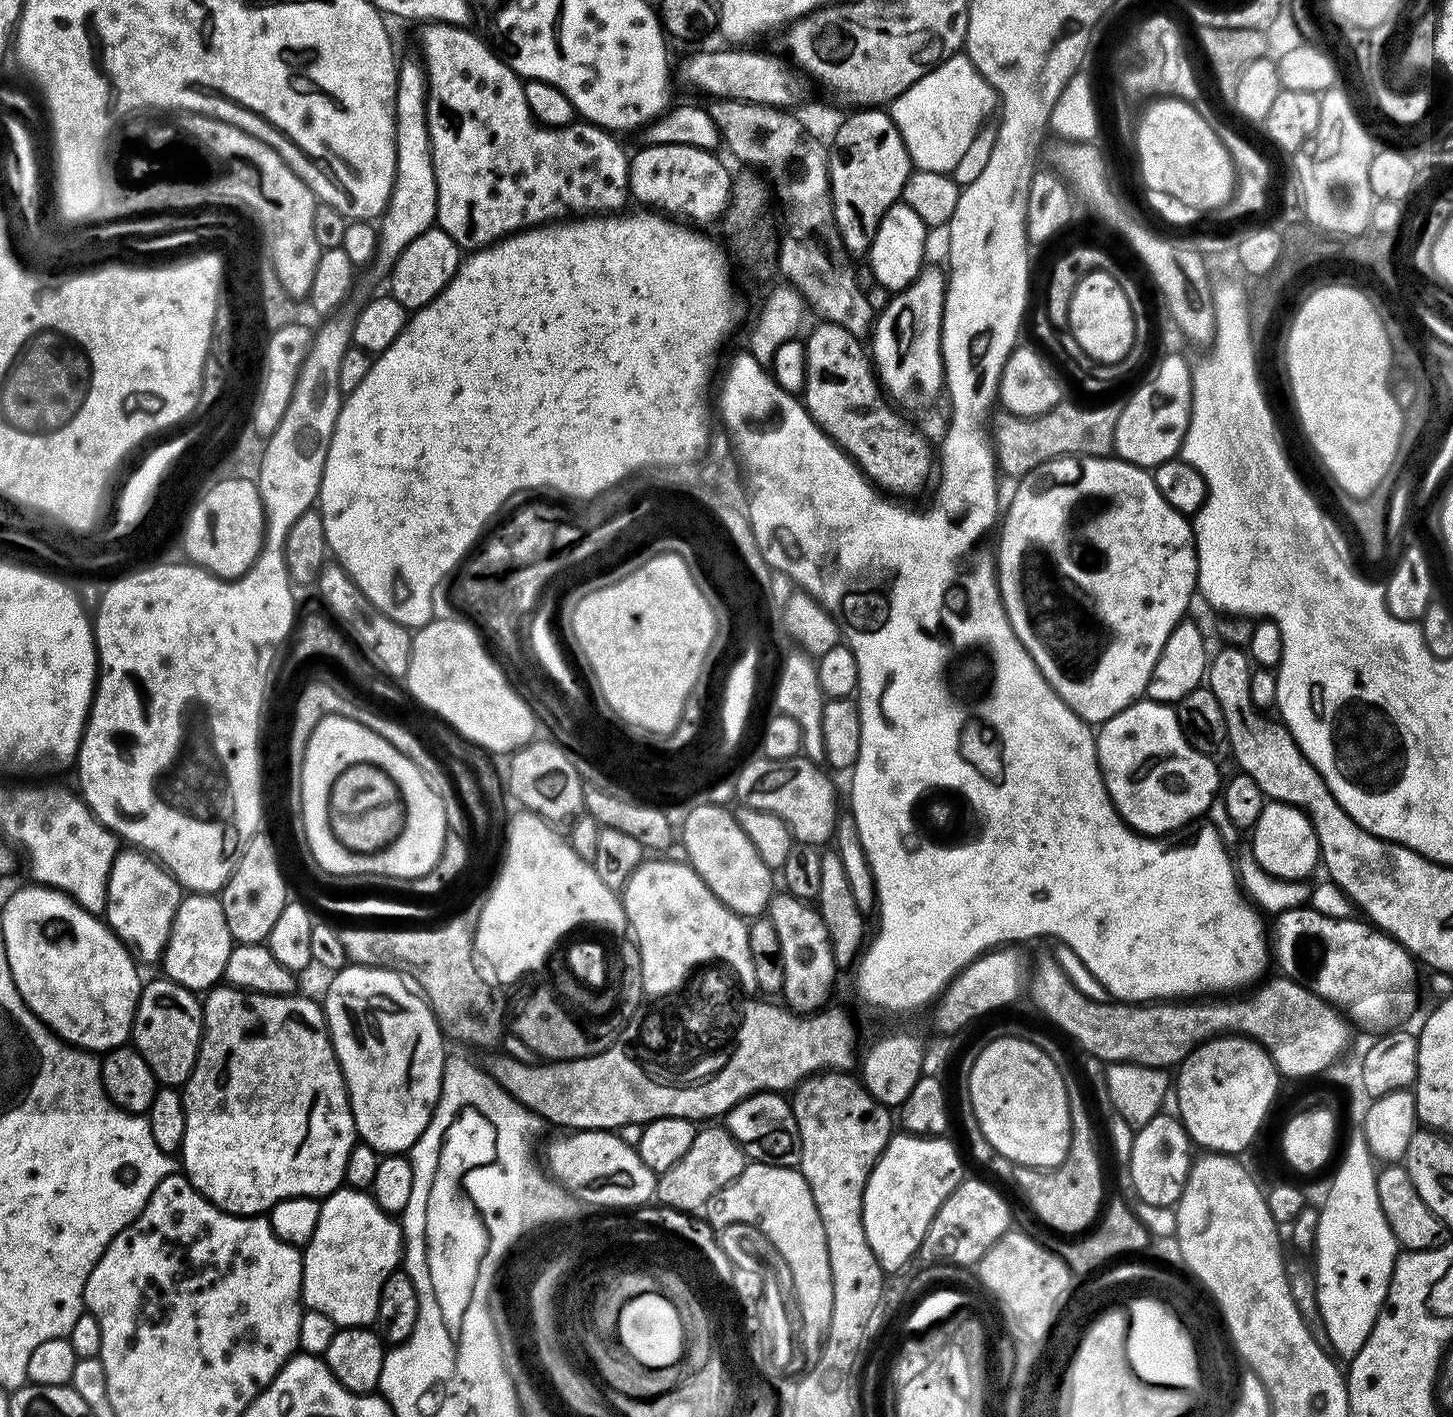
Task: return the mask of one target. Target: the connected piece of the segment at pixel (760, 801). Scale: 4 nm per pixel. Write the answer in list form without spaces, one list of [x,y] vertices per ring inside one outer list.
[[[801,754],[785,760],[759,758],[752,760],[736,776],[736,796],[745,808],[766,810],[788,824],[793,841],[802,844],[824,844],[833,839],[836,830],[836,788],[829,773],[815,760]]]

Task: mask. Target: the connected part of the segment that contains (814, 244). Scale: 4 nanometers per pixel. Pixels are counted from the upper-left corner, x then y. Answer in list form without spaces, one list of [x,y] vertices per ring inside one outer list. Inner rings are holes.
[[[713,99],[707,110],[717,125],[722,137],[722,144],[736,156],[745,160],[745,165],[764,164],[764,168],[776,179],[774,196],[778,208],[784,211],[782,231],[779,233],[780,250],[778,253],[778,269],[785,276],[789,285],[798,290],[806,301],[807,307],[820,315],[821,321],[842,326],[842,330],[850,330],[850,334],[864,338],[872,328],[872,304],[866,293],[860,289],[856,281],[856,268],[853,257],[846,250],[840,237],[838,226],[834,222],[832,209],[832,187],[828,177],[828,148],[816,141],[802,128],[791,111],[783,107],[772,107],[766,104],[755,104],[750,101],[732,99]],[[792,164],[800,164],[792,169]]]

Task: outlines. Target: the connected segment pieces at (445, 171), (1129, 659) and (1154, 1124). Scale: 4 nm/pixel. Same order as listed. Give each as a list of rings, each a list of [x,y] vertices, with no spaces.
[[[425,23],[420,32],[420,52],[424,66],[424,74],[428,77],[428,105],[426,106],[426,118],[428,119],[428,134],[432,157],[434,158],[434,178],[438,182],[438,210],[436,211],[436,224],[461,250],[475,250],[486,248],[489,244],[510,236],[526,228],[534,228],[542,224],[563,222],[569,218],[583,218],[585,216],[598,216],[601,214],[616,214],[621,211],[624,203],[629,203],[628,190],[628,162],[629,149],[624,149],[619,144],[617,137],[607,128],[600,128],[596,124],[587,122],[573,122],[563,124],[560,128],[545,128],[537,120],[526,102],[524,84],[521,77],[510,65],[501,60],[499,55],[487,43],[484,44],[472,32],[467,32],[467,27],[459,24]]]
[[[1059,456],[1053,460],[1042,462],[1025,476],[1019,477],[1016,493],[1012,501],[1007,501],[1006,511],[999,525],[1000,553],[994,557],[994,563],[1000,581],[1000,597],[1004,603],[1006,614],[1014,626],[1014,634],[1026,646],[1030,658],[1038,666],[1038,670],[1050,682],[1050,686],[1089,725],[1099,726],[1104,721],[1114,718],[1122,710],[1136,703],[1147,693],[1150,674],[1154,670],[1154,662],[1158,662],[1158,654],[1162,654],[1162,646],[1166,646],[1166,638],[1185,619],[1188,603],[1192,600],[1192,592],[1197,591],[1196,582],[1196,538],[1192,535],[1189,517],[1182,513],[1158,490],[1151,471],[1127,464],[1119,458],[1108,456]]]
[[[1161,1114],[1155,1116],[1150,1118],[1150,1122],[1146,1122],[1146,1126],[1135,1129],[1132,1137],[1132,1149],[1126,1161],[1128,1176],[1132,1179],[1133,1190],[1136,1191],[1137,1197],[1135,1199],[1141,1204],[1149,1204],[1150,1206],[1162,1206],[1163,1208],[1175,1206],[1184,1192],[1184,1187],[1188,1181],[1188,1172],[1194,1163],[1192,1151],[1194,1151],[1194,1145],[1188,1139],[1188,1132],[1175,1115]]]

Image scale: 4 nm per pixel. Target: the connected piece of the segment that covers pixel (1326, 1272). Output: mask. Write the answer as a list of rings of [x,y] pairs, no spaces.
[[[1363,1140],[1357,1145],[1348,1142],[1344,1150],[1344,1161],[1328,1188],[1328,1197],[1319,1209],[1320,1221],[1314,1247],[1314,1279],[1320,1317],[1332,1343],[1331,1351],[1337,1357],[1351,1358],[1358,1354],[1358,1350],[1362,1350],[1362,1346],[1366,1346],[1366,1338],[1370,1338],[1370,1330],[1374,1330],[1374,1322],[1386,1302],[1390,1278],[1396,1265],[1398,1245],[1390,1230],[1390,1222],[1386,1222],[1386,1214],[1382,1214],[1382,1202],[1378,1202],[1378,1168],[1368,1150],[1367,1142]]]

